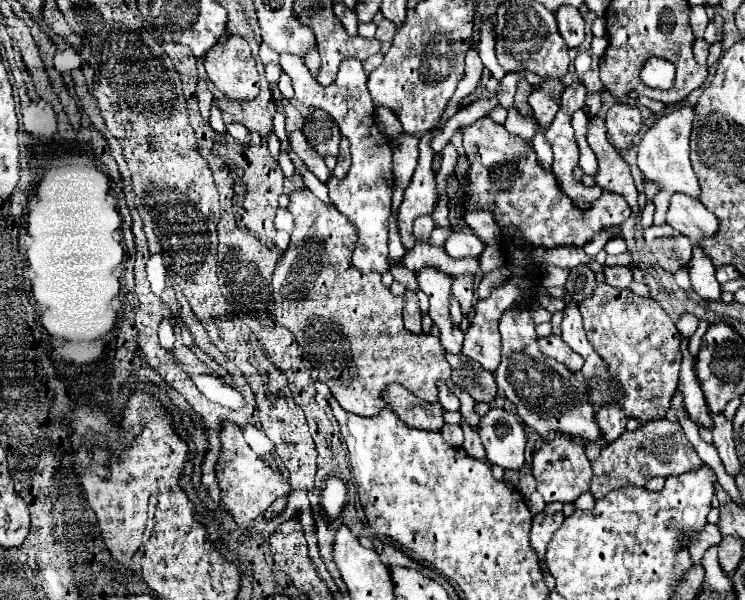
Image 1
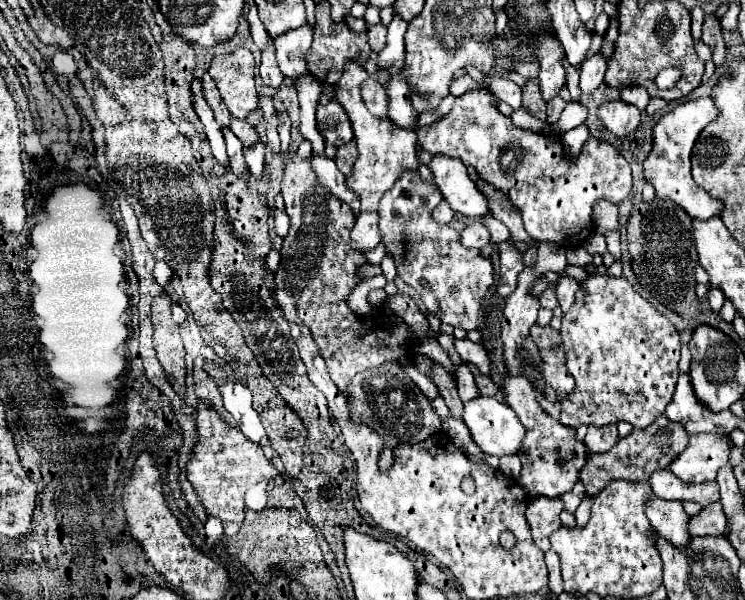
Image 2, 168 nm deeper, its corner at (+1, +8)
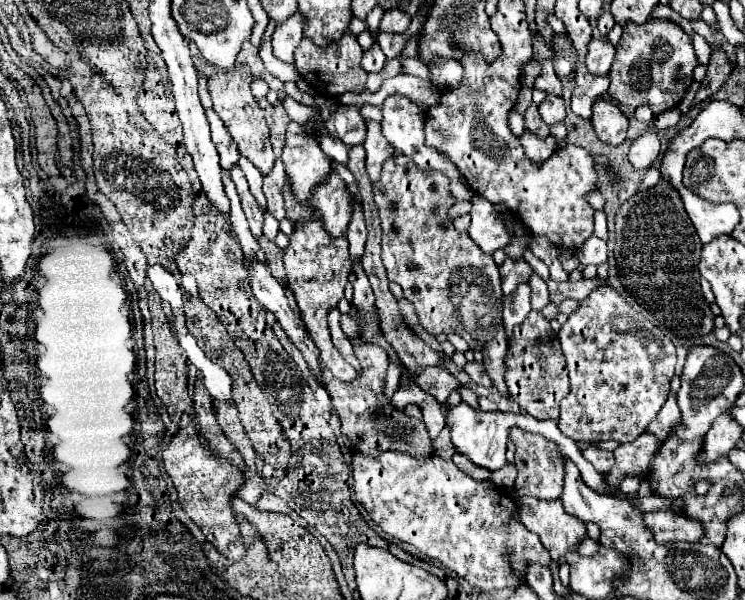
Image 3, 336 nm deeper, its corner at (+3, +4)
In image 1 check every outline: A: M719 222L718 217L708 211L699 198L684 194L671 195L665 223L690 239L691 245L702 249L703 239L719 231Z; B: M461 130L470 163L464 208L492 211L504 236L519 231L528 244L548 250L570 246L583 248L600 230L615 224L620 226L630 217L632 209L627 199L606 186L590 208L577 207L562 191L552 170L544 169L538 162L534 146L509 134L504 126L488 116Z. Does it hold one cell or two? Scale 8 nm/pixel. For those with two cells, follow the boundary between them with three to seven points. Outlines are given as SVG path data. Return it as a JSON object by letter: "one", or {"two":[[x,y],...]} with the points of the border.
{"A":"one","B":"one"}

